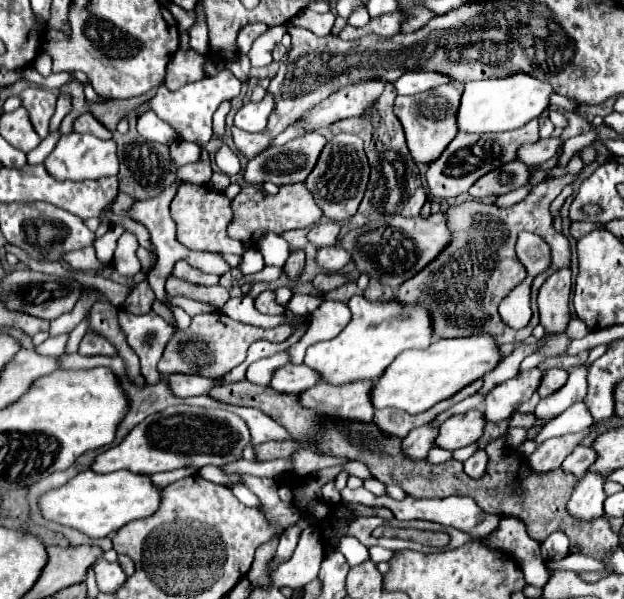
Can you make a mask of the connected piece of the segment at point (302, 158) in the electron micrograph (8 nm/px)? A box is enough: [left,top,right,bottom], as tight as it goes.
[245,132,327,186]

